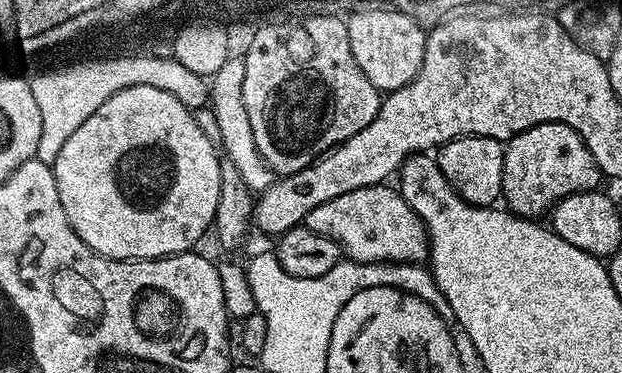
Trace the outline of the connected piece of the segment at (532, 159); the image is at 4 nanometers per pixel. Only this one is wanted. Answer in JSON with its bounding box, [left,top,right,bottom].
[503,121,600,218]

